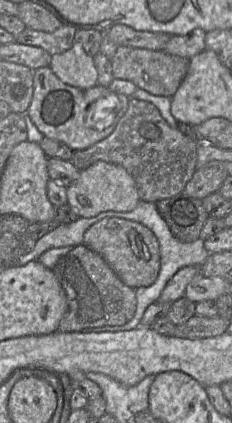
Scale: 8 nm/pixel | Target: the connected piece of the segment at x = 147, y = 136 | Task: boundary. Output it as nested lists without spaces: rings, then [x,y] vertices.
[[[129,98],[127,111],[113,132],[86,149],[74,151],[72,163],[80,171],[97,161],[121,165],[133,177],[142,201],[155,203],[183,192],[196,171],[198,142],[173,129],[151,102]]]

